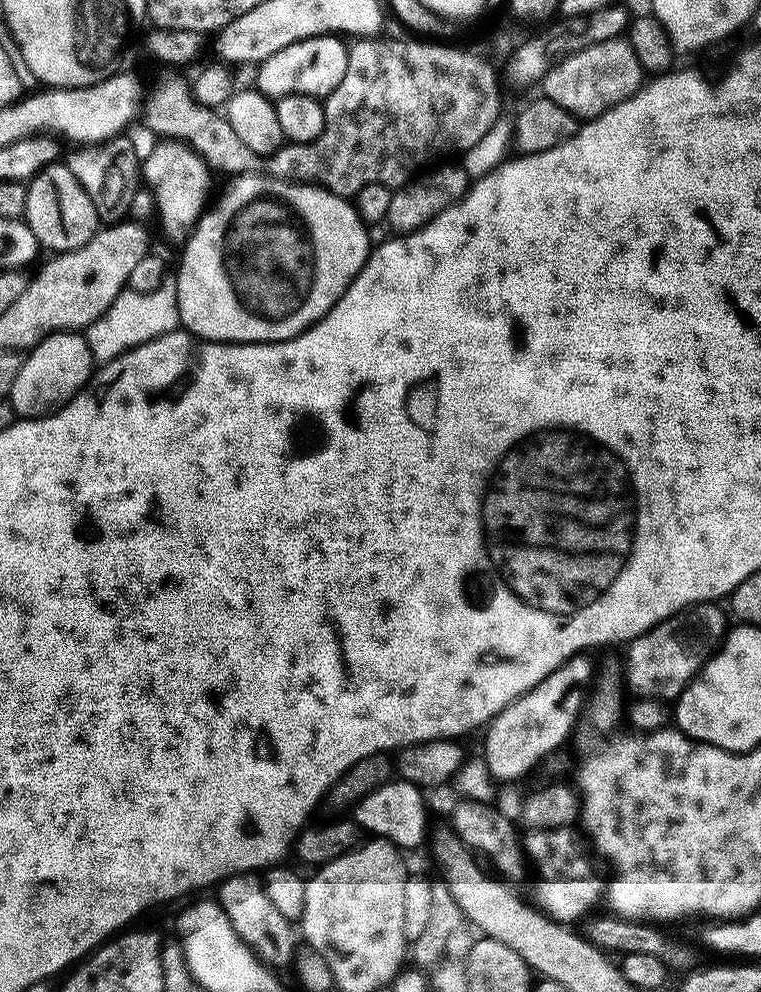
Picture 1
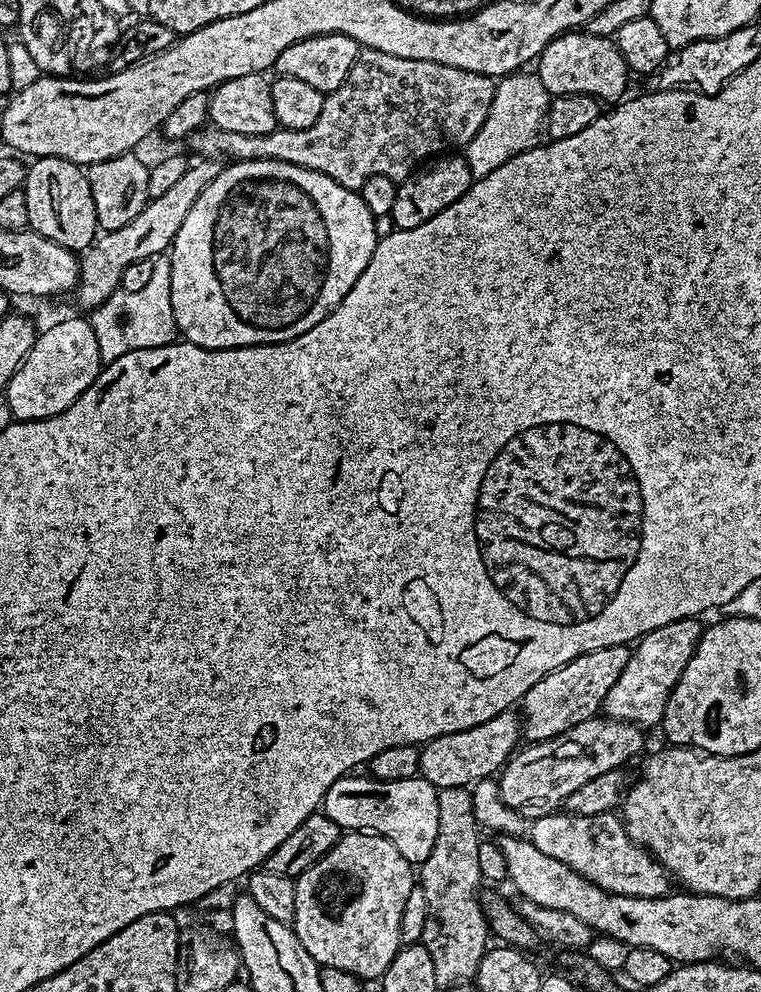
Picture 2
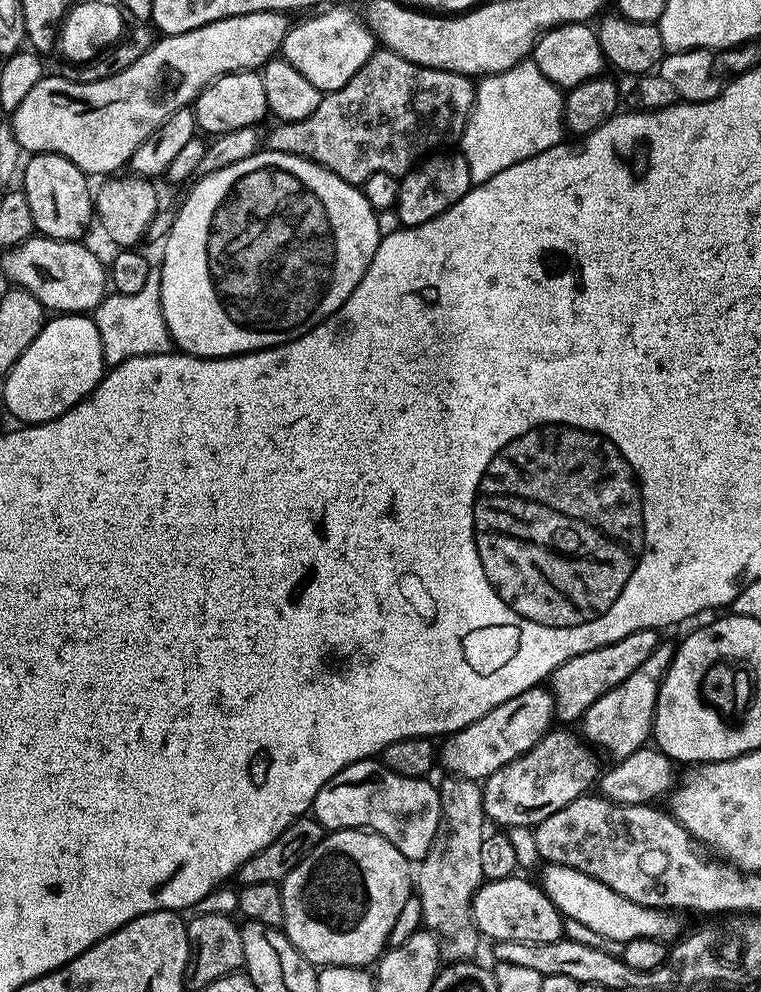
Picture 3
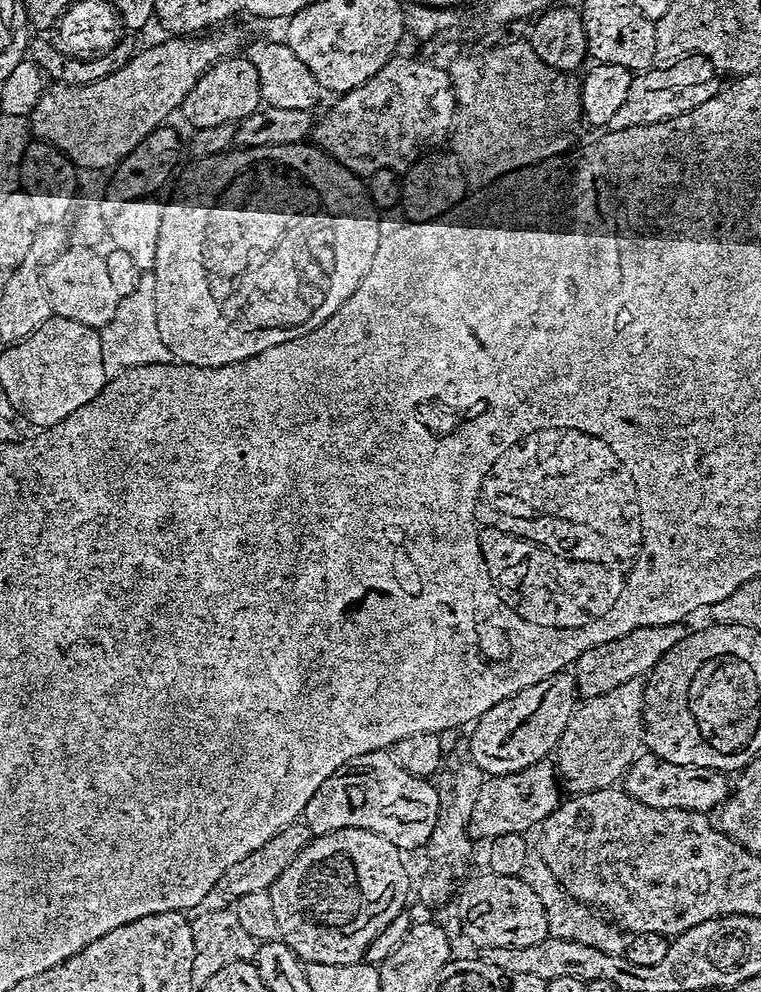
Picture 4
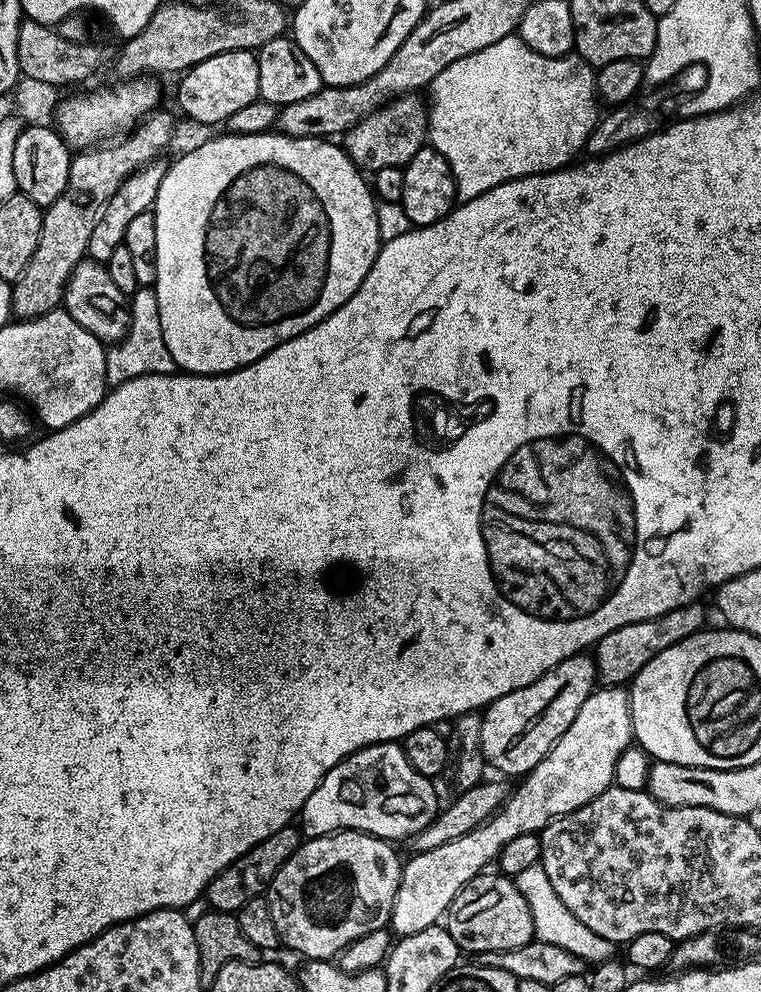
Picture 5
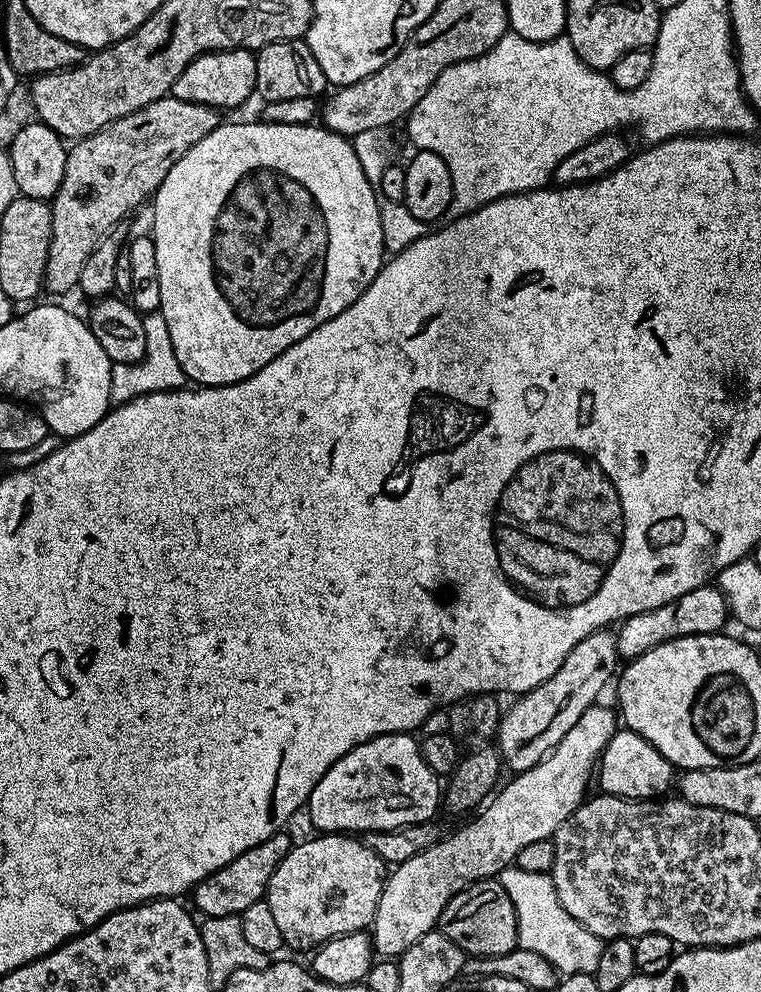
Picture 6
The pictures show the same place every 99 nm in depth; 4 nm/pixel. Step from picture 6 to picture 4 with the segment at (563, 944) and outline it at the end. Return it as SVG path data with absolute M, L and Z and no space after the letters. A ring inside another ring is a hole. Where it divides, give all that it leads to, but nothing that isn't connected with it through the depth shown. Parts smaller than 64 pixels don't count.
M529 851L526 858L526 870L523 874L526 881L538 894L539 901L545 907L546 922L549 923L548 935L554 938L566 938L566 942L583 942L586 946L594 946L594 950L602 950L606 954L618 954L622 956L628 946L628 936L623 928L616 927L611 919L599 920L597 913L589 905L580 903L573 896L564 891L564 887L550 874L550 866L540 856L539 851Z

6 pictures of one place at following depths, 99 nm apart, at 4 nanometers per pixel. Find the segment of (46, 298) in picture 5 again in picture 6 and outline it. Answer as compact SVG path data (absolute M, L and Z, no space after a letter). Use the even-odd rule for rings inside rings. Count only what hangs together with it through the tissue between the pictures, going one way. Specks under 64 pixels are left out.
M171 94L155 100L142 110L134 110L134 114L126 114L94 134L77 140L68 148L66 158L66 174L62 178L62 186L50 201L52 209L52 237L50 250L46 258L44 271L44 288L56 296L64 296L71 288L75 289L82 278L82 266L86 266L86 258L94 251L94 246L103 240L127 212L132 212L144 199L155 197L162 186L166 174L206 134L213 132L222 122L219 111L205 104L195 104L180 100Z

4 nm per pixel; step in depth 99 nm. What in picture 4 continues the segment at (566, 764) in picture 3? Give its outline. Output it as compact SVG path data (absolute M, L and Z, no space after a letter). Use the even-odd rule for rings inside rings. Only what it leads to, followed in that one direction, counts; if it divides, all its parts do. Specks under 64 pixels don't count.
M551 759L539 760L522 770L510 774L488 776L482 790L478 790L478 802L470 810L468 835L476 842L498 838L498 834L515 832L531 833L544 823L545 818L562 803L562 784L558 779L556 765Z

